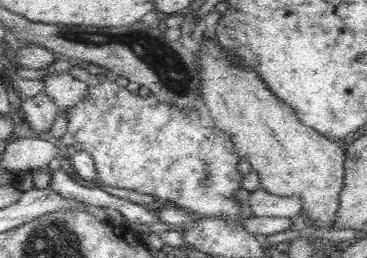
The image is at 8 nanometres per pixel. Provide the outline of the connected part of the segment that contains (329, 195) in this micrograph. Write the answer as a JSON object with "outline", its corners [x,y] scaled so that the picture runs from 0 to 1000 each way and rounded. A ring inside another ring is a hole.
{"outline":[[[589,143],[569,159],[553,151],[537,209],[550,415],[569,426],[586,488],[624,523],[640,593],[681,628],[687,659],[703,671],[711,729],[752,760],[817,764],[826,783],[820,829],[834,829],[861,884],[899,876],[921,829],[926,752],[937,729],[940,566],[929,547],[902,543],[823,481],[804,426],[763,388],[695,271],[621,221]]]}

